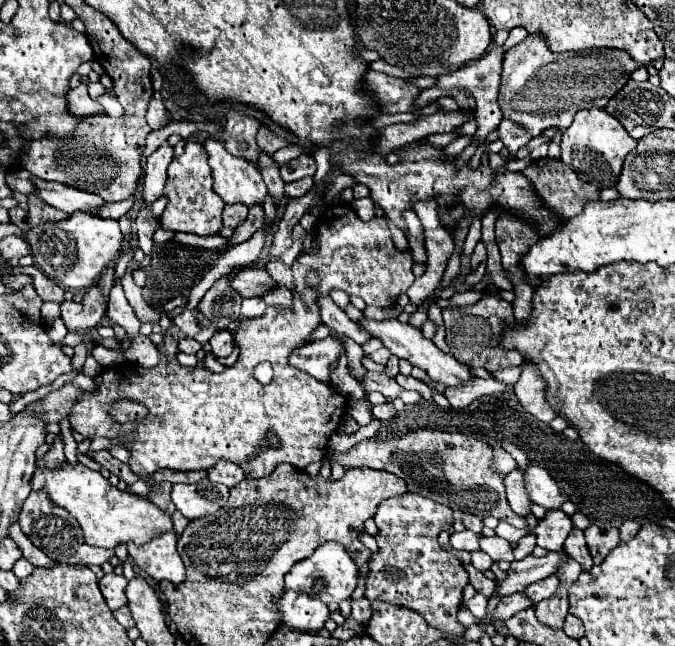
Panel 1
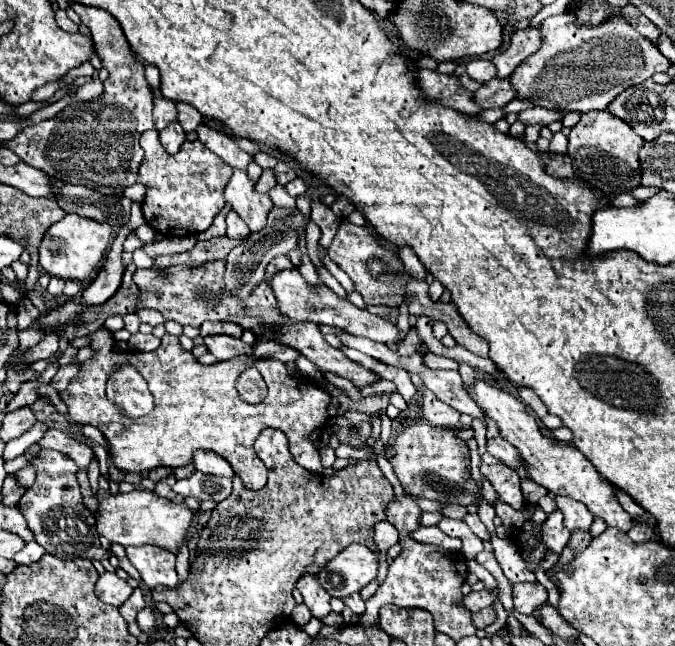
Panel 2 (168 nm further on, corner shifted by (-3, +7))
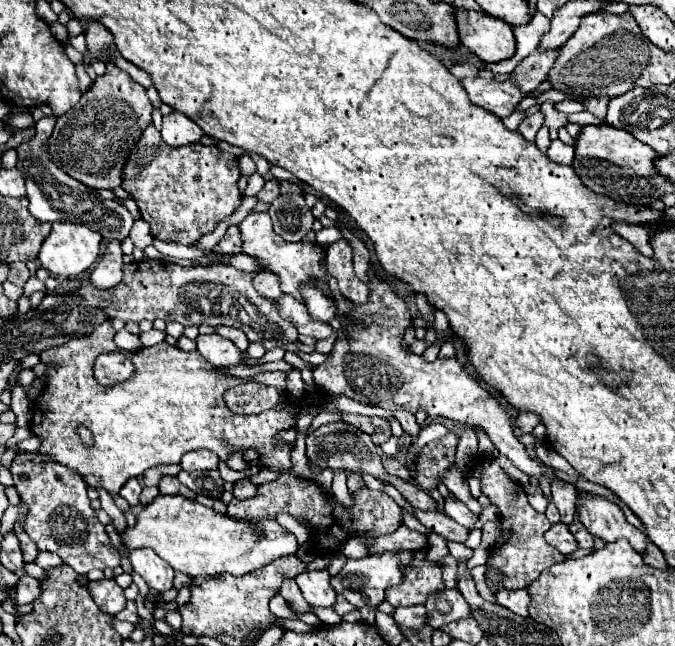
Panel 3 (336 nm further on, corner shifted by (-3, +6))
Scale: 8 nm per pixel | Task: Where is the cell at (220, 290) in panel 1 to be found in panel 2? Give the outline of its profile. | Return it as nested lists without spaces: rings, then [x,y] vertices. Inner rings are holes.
[[[272,207],[272,211],[268,213],[268,225],[260,233],[252,233],[242,245],[234,247],[230,251],[230,255],[226,257],[226,261],[228,261],[226,275],[224,275],[226,289],[240,299],[248,297],[250,291],[254,289],[254,285],[264,281],[264,271],[266,271],[266,265],[270,263],[270,259],[274,259],[280,253],[290,253],[292,249],[296,249],[300,231],[306,229],[308,221],[310,219],[304,217],[298,209],[294,213],[290,213],[286,207]]]

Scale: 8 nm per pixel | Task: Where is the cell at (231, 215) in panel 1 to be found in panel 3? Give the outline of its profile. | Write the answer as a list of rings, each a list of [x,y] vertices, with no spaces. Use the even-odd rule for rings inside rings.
[[[230,226],[224,234],[224,238],[214,246],[214,254],[230,254],[230,252],[240,252],[242,250],[242,236],[238,226]]]

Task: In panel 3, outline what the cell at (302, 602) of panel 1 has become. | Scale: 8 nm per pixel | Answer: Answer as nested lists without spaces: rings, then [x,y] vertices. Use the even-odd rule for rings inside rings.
[[[328,570],[318,572],[302,572],[296,576],[296,584],[300,586],[306,602],[312,608],[326,608],[334,606],[336,592],[330,586],[330,574]]]

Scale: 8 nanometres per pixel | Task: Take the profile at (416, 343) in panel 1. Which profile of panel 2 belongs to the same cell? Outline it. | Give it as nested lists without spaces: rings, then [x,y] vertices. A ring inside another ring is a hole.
[[[288,269],[288,271],[280,271],[272,283],[270,283],[280,311],[284,315],[288,315],[292,321],[312,321],[316,325],[332,325],[338,329],[344,329],[346,333],[352,335],[360,335],[360,337],[368,337],[372,341],[380,341],[380,343],[392,343],[398,337],[398,327],[392,325],[390,321],[384,321],[378,315],[368,313],[366,309],[358,309],[354,307],[348,299],[338,297],[334,291],[330,291],[326,285],[312,285],[308,283],[298,269]]]

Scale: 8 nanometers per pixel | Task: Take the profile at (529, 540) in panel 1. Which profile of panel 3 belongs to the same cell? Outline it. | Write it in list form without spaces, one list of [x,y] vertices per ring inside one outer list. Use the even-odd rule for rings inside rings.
[[[527,492],[527,497],[530,505],[539,513],[545,513],[546,508],[549,504],[548,499],[541,495],[541,492]]]

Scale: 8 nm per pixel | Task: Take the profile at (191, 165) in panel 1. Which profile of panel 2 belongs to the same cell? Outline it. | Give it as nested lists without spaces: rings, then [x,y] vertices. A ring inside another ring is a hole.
[[[156,129],[140,137],[144,159],[138,169],[138,183],[146,185],[142,213],[148,225],[162,237],[184,237],[206,231],[224,207],[224,187],[232,177],[232,167],[200,141],[186,141],[176,155],[168,155]]]

